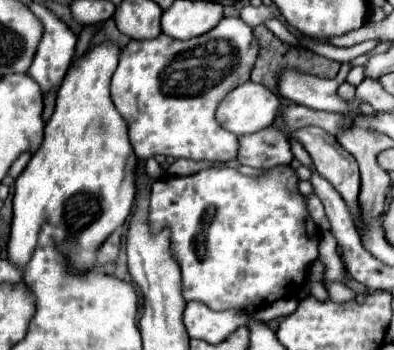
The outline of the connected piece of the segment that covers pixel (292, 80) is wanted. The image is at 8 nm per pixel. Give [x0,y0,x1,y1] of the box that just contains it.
[278,62,364,116]

